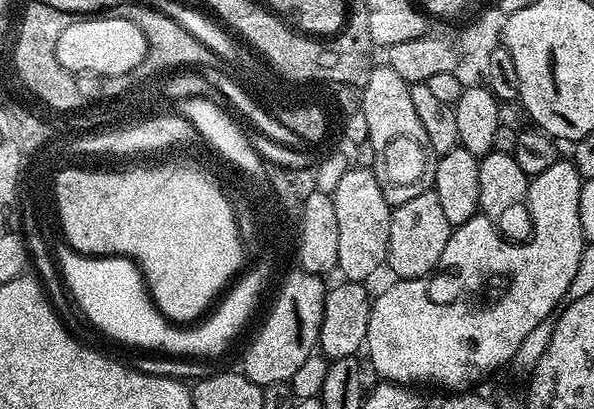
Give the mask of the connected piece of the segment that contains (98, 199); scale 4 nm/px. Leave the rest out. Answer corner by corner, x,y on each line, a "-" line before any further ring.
147,165
144,169
123,167
120,168
118,177
91,177
82,173
67,172
58,180
58,202
59,205
63,205
63,226
65,226
66,233
71,233
72,247
100,255
126,257
134,261
139,267
139,272
143,274
146,280
147,292
150,293
152,301
154,301
160,313
172,323
191,323
202,318
212,308
216,298
232,284
236,274
244,268
242,265
245,248
239,234
238,225
235,222
232,202
229,200
228,194
223,194
199,169
190,169
187,165

